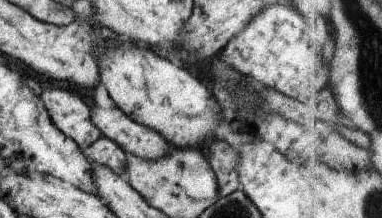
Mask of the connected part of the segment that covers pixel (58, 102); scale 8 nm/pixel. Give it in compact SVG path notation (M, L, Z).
M43 90L39 98L51 124L68 139L73 140L82 152L101 136L100 130L90 120L90 109L69 90Z

